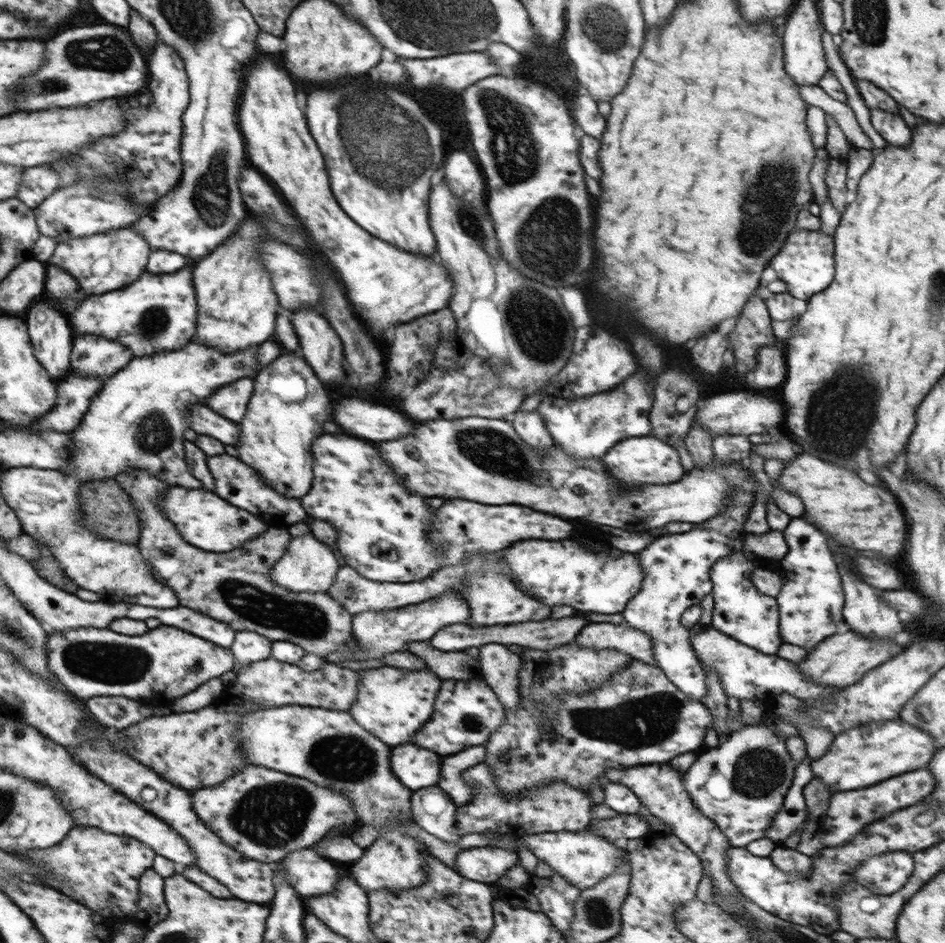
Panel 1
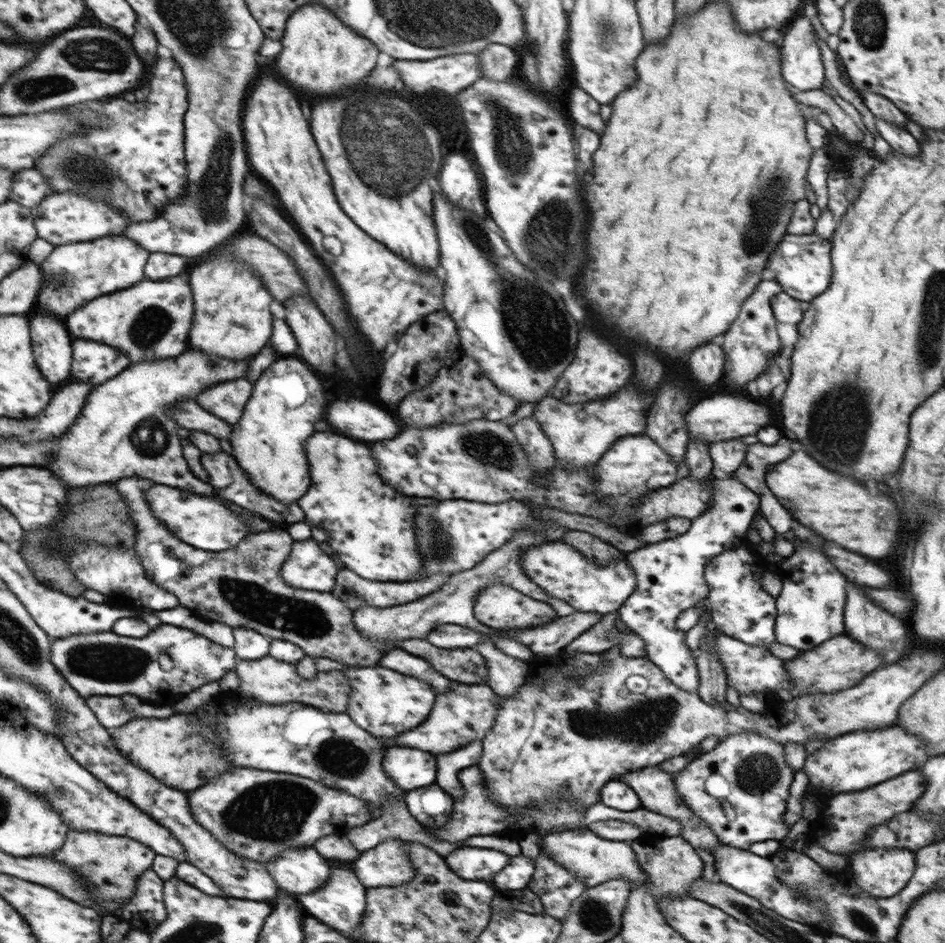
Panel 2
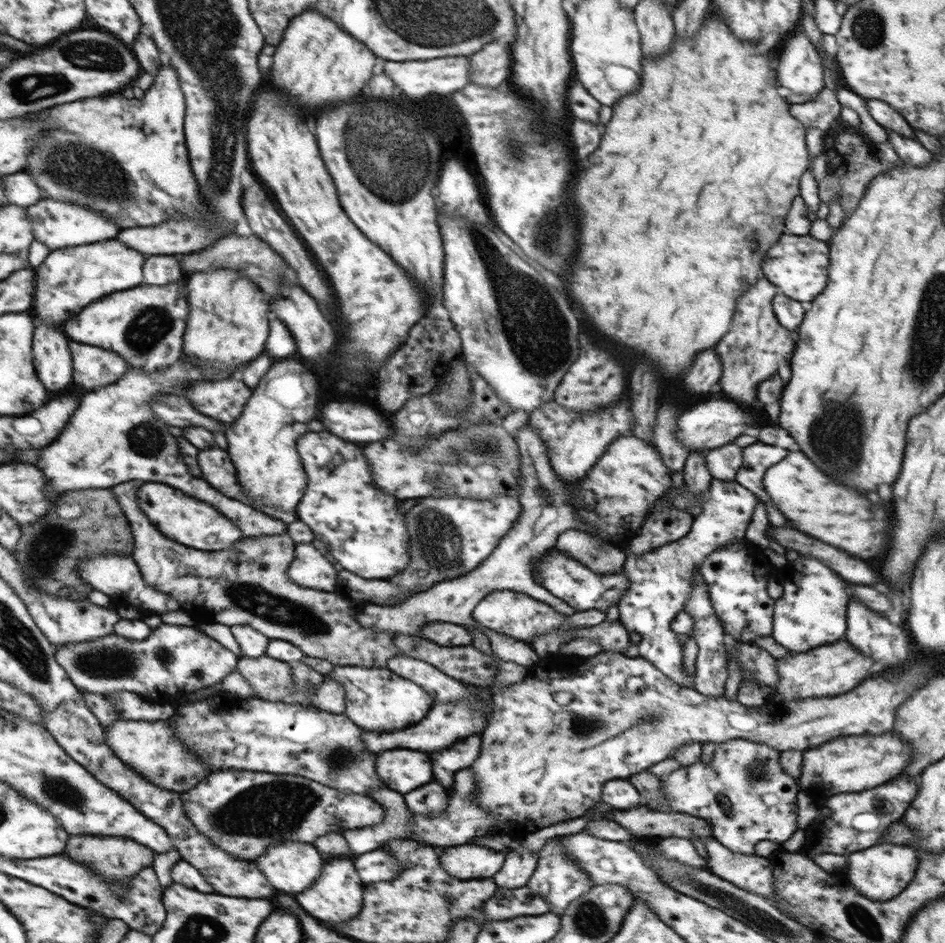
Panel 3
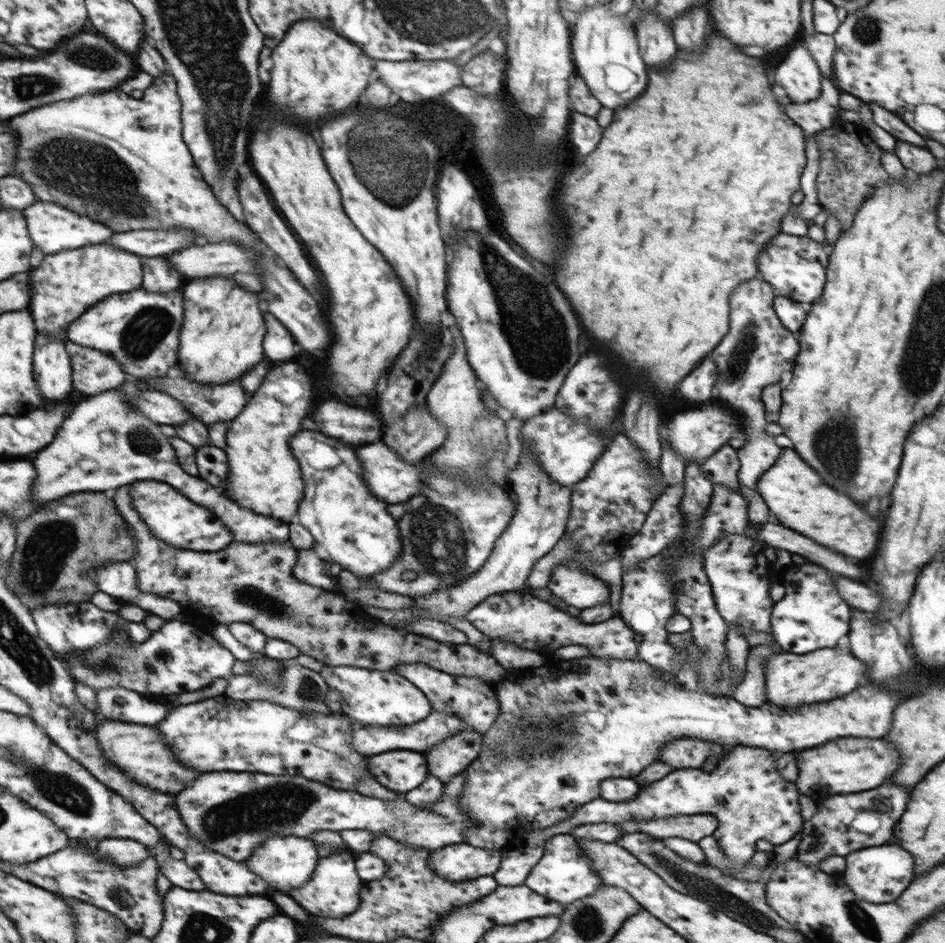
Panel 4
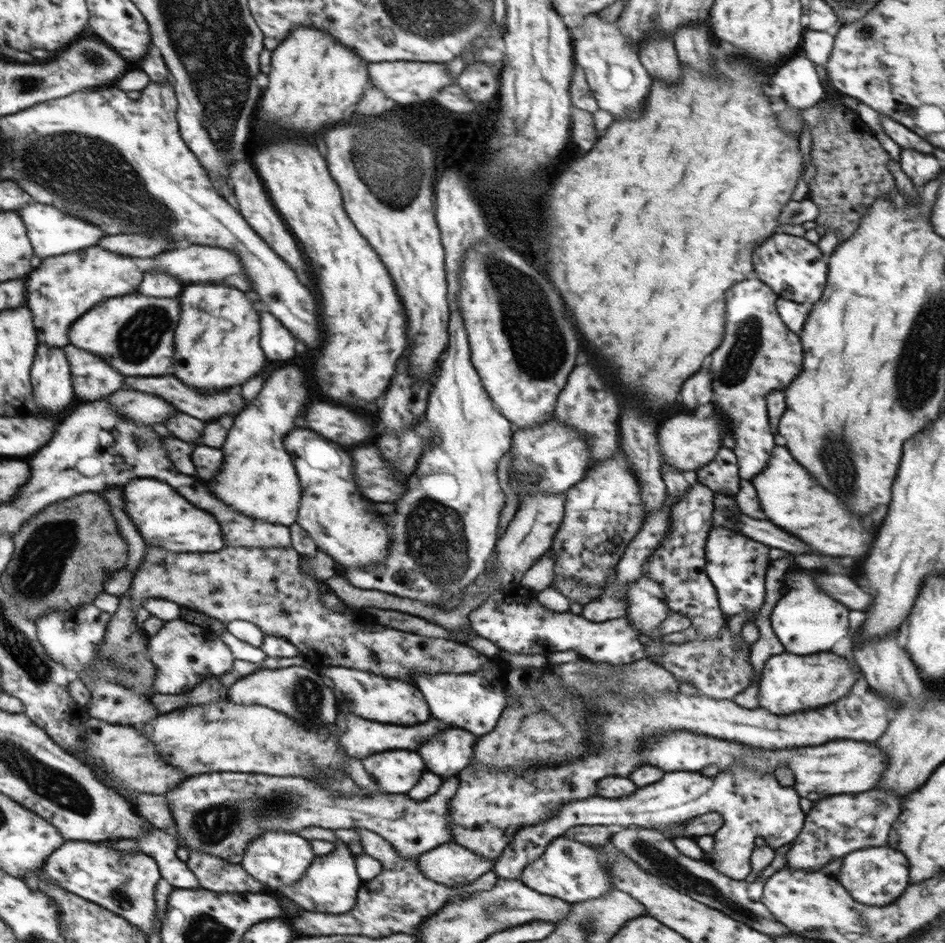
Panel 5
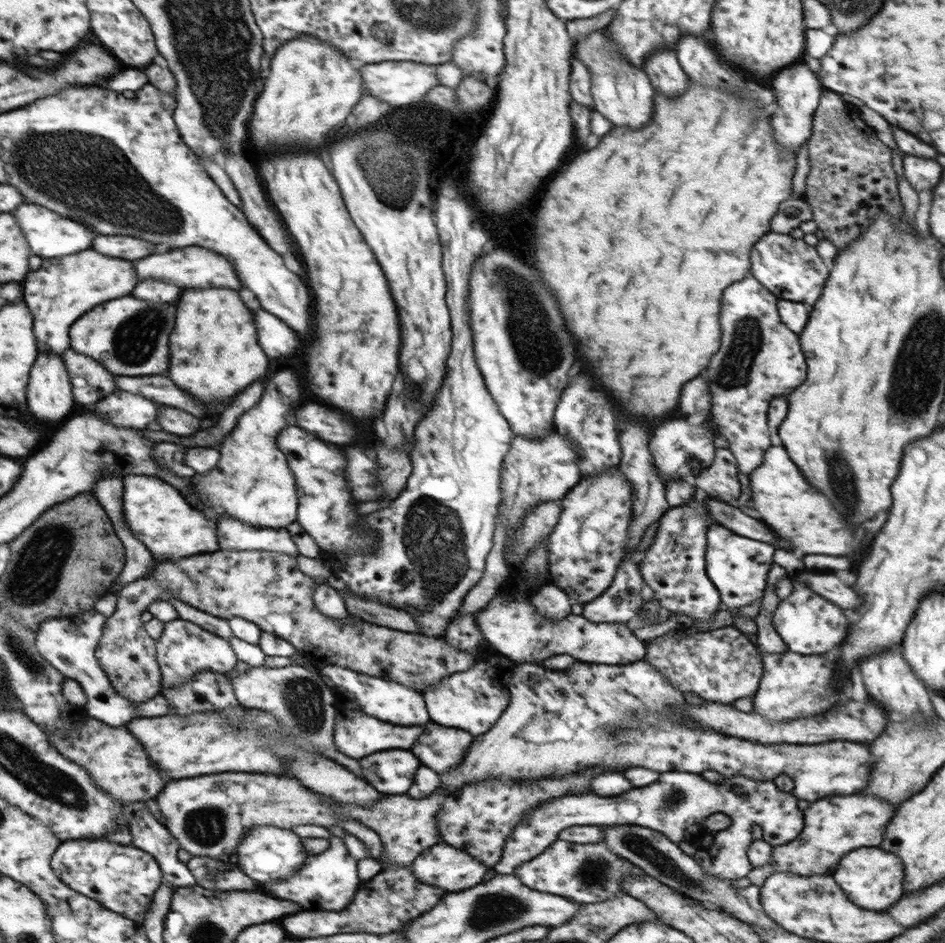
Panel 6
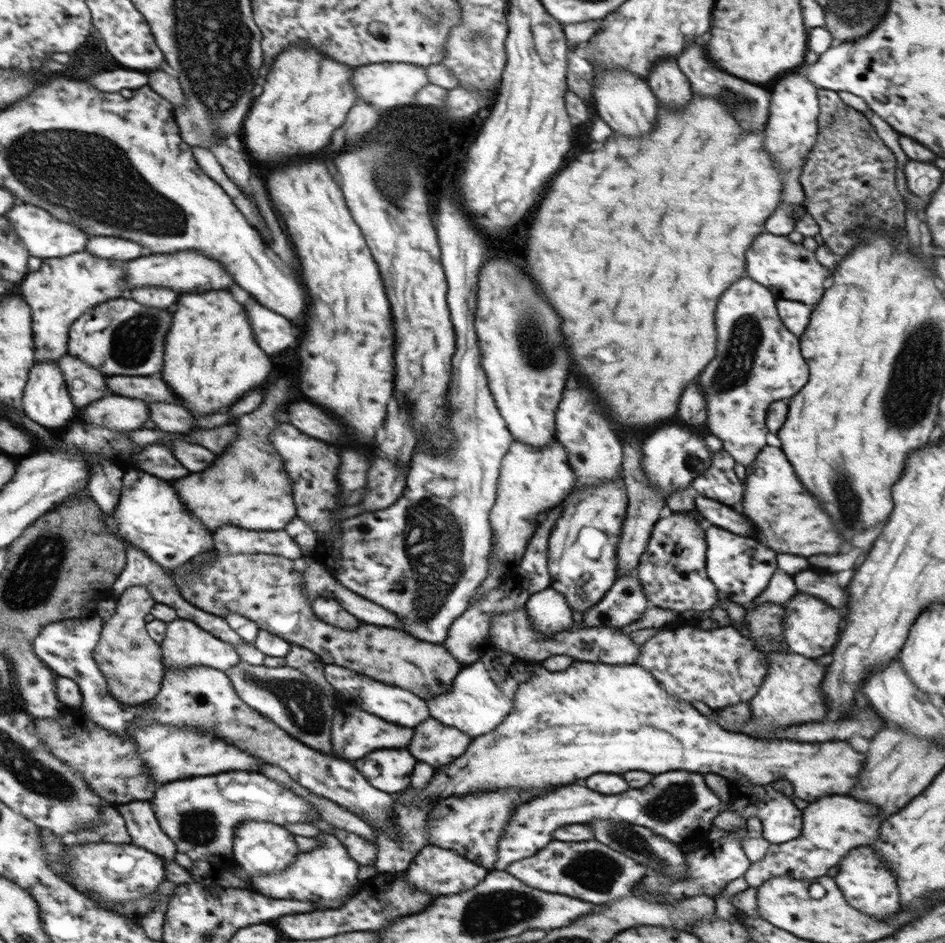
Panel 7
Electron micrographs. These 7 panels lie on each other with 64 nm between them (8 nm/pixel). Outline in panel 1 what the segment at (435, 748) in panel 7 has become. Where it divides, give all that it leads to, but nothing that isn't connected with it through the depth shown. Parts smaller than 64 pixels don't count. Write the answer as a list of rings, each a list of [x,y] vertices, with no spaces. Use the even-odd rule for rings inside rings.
[[[476,745],[466,748],[466,750],[458,752],[442,758],[442,774],[440,774],[440,784],[444,792],[454,800],[454,804],[464,806],[468,804],[468,800],[472,800],[472,789],[468,782],[462,778],[462,772],[484,763],[486,760],[485,745]]]

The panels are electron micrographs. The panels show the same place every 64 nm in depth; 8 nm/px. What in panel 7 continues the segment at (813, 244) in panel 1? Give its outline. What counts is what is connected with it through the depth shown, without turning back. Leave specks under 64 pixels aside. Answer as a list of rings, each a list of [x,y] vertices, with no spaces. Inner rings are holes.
[[[766,232],[752,240],[752,246],[745,254],[746,276],[768,288],[778,301],[792,300],[807,305],[818,304],[838,263],[836,253],[826,245],[819,246],[814,252],[786,236]]]

